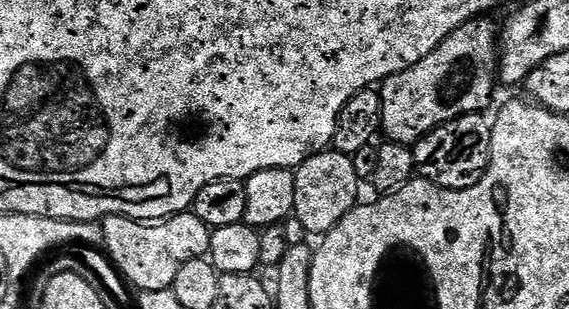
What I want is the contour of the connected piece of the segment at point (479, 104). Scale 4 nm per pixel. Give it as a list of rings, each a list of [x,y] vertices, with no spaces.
[[[487,16],[473,17],[415,66],[381,82],[378,91],[381,128],[388,141],[411,146],[442,124],[487,110],[499,62],[499,32],[496,27],[493,29],[489,19]]]

